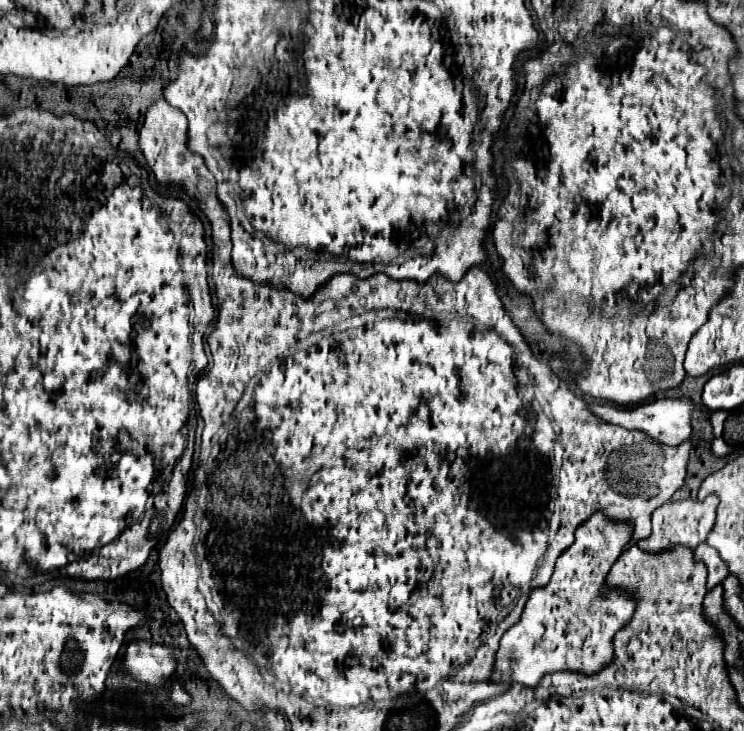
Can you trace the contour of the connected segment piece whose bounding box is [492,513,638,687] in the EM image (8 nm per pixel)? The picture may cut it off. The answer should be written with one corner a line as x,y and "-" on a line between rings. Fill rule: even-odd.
594,513
576,529
576,541
558,557
550,583
544,587
536,587
530,593
524,615
502,637
496,651
492,679
510,679
526,687
536,687
544,675
560,669
594,675
598,673
598,669
602,669
602,665
606,665
606,661
610,661
610,657
614,657
614,633
618,633
618,629
622,629
622,625
626,625
626,621
634,617
638,601
634,601
630,593
614,593
614,589
606,589
606,573
628,545
630,529
632,521
610,521
608,517
604,517
604,513

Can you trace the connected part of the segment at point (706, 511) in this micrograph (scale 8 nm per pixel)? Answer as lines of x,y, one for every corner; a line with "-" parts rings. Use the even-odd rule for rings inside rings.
714,493
702,501
698,501
694,497
688,497
682,501
668,501
666,505
658,507
652,513
652,535
646,537
646,541
640,541
638,545
646,551
660,551
660,549
666,549
676,543
696,549
696,545
708,537
708,531
714,525
716,507
718,507
718,495
714,495

